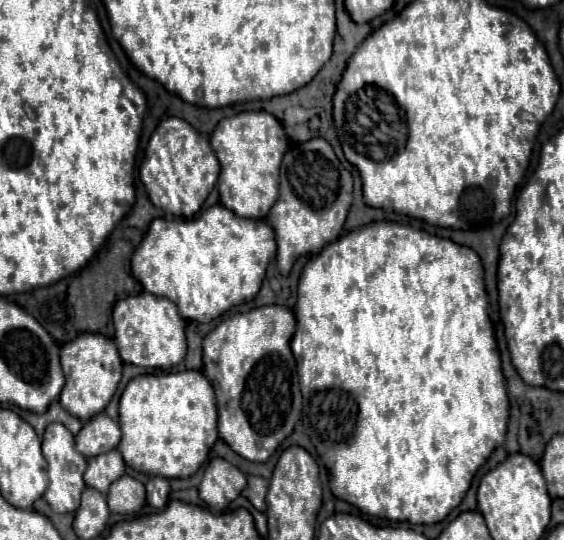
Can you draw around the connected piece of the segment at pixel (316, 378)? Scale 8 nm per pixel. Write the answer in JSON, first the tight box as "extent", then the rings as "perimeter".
{"extent":[292,222,510,524],"perimeter":[[[370,222],[358,230],[341,235],[336,242],[312,256],[300,276],[294,314],[297,327],[292,336],[292,354],[296,358],[300,392],[304,398],[304,430],[316,446],[318,456],[330,470],[330,490],[334,496],[346,500],[364,514],[386,520],[410,524],[436,524],[444,520],[448,512],[462,502],[476,470],[504,442],[510,414],[500,354],[494,340],[494,325],[488,318],[484,270],[478,254],[472,248],[458,246],[448,238],[438,238],[398,222]]]}

